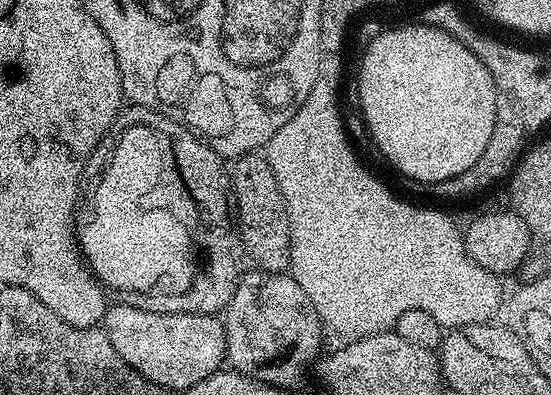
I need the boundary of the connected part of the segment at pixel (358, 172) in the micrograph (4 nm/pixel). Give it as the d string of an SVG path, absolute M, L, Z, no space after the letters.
M318 78L303 106L295 110L295 118L282 126L263 149L271 174L275 174L275 182L279 182L279 190L283 190L287 202L291 226L289 272L303 286L303 294L311 298L311 306L315 306L322 325L350 341L388 332L408 312L426 312L445 330L492 321L497 307L503 304L502 281L491 270L483 270L467 254L462 229L457 229L456 222L447 213L400 200L361 165L345 137L340 116L336 82Z

